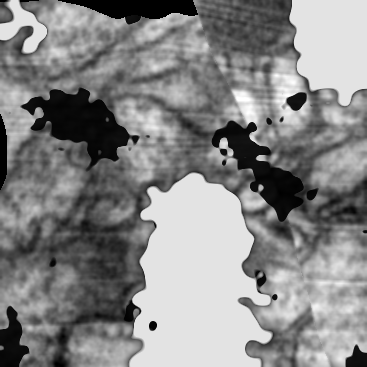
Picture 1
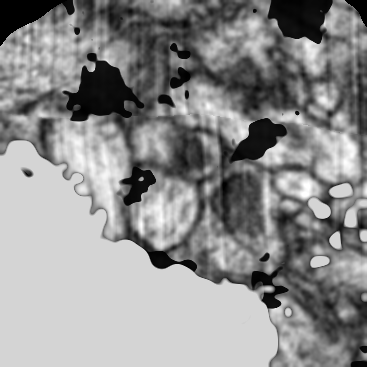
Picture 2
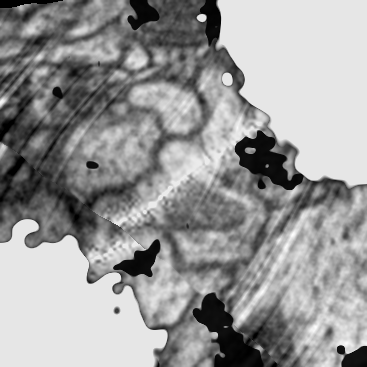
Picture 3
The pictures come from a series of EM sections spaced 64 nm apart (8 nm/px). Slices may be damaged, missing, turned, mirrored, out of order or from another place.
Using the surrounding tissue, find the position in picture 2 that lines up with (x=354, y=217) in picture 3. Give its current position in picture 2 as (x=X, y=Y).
(x=320, y=354)

